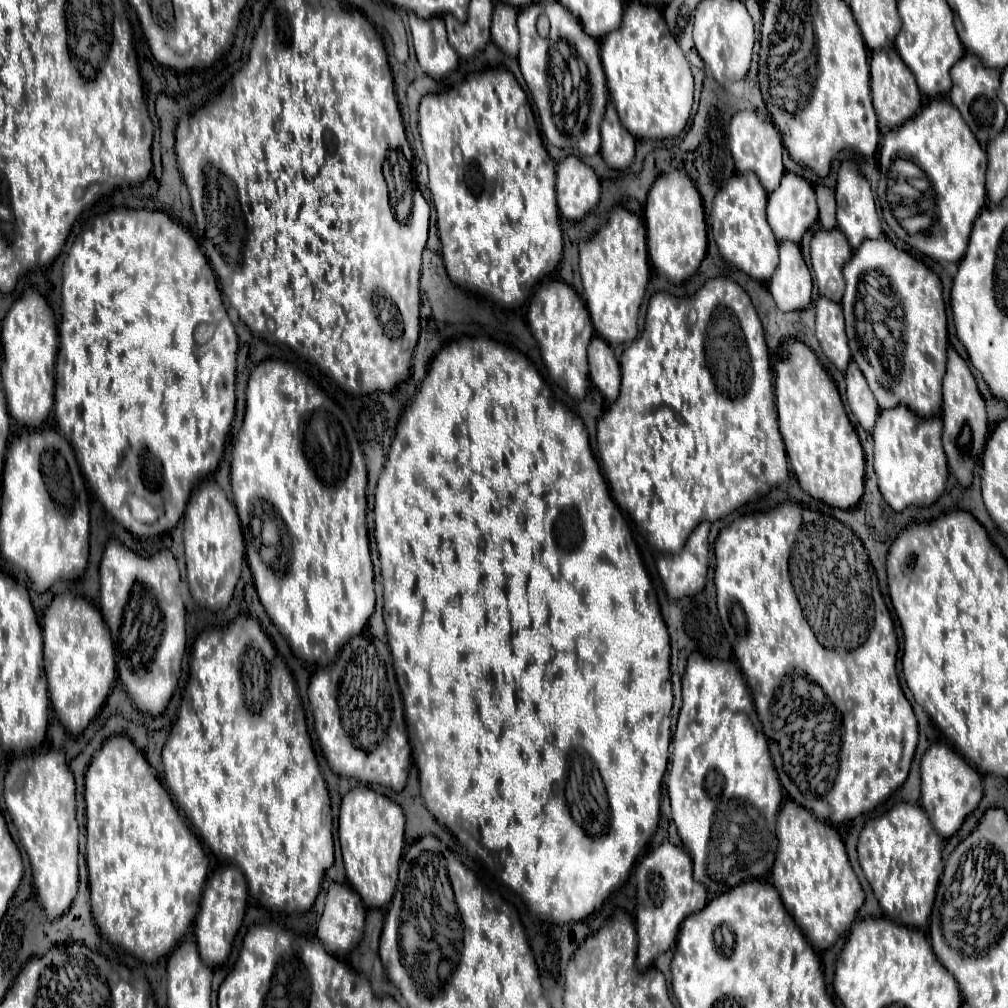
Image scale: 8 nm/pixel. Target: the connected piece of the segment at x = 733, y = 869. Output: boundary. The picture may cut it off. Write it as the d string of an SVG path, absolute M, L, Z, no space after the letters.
M694 652L688 656L688 666L686 666L686 674L682 678L682 710L678 716L678 724L676 724L676 732L674 732L674 740L672 740L672 756L669 757L669 768L667 771L666 785L668 794L670 794L670 804L672 804L672 818L678 826L678 834L684 842L684 846L688 848L692 862L694 862L694 880L706 884L706 888L712 894L722 894L730 888L734 888L736 884L740 884L746 878L756 878L762 876L770 870L774 856L776 856L776 836L774 836L774 820L782 802L782 786L778 782L778 774L774 770L770 752L768 752L768 744L766 744L766 736L762 734L762 724L758 722L750 692L746 688L746 680L740 672L740 668L732 662L732 660L710 660L704 658L702 654Z

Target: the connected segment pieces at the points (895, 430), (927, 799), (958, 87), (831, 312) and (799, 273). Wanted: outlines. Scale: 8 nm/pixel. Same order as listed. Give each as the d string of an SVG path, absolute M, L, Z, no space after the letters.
M894 406L894 410L882 410L878 414L874 436L874 470L878 476L880 492L884 500L896 510L916 504L932 504L946 488L948 466L946 454L942 454L942 418L914 418L906 406Z
M938 742L932 744L922 762L920 762L920 776L922 776L922 798L920 804L930 816L934 828L942 838L950 838L964 822L964 818L978 806L982 798L982 776L974 770L962 754L958 754L952 746Z
M966 52L962 60L958 60L956 66L952 68L954 86L950 92L950 100L960 110L962 118L966 120L966 124L970 126L970 130L974 132L982 146L988 144L996 134L1000 134L1006 128L1006 108L996 100L998 78L1000 78L998 70L986 70L986 66L982 66L982 62L978 62L978 58L974 58L974 54L970 52Z
M828 298L816 302L816 338L828 360L844 372L850 362L850 346L844 332L842 306L838 302L830 302Z
M788 240L780 244L780 264L768 282L768 290L782 312L802 310L810 304L812 276L798 244Z

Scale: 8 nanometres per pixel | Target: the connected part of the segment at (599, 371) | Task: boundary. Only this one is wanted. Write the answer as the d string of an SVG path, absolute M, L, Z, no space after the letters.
M598 336L592 338L588 348L588 362L594 386L604 394L608 402L614 402L614 398L618 398L618 382L622 382L622 370L606 340Z

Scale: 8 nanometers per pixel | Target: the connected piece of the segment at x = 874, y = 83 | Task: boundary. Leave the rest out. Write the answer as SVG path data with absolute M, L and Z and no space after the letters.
M894 48L872 52L870 86L872 86L872 100L874 100L874 108L876 108L880 126L886 126L886 128L900 126L902 122L910 120L920 108L922 98L920 98L920 90L914 82L914 76L910 74L910 70L906 70L906 64L902 62L902 58L898 58L898 52Z

